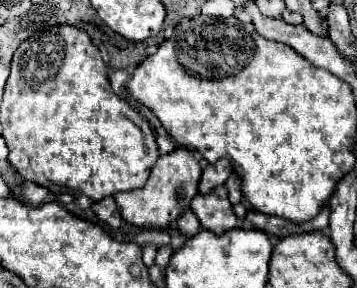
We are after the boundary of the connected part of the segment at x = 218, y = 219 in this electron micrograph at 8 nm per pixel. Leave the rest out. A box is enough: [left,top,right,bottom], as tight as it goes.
[190,187,242,235]

